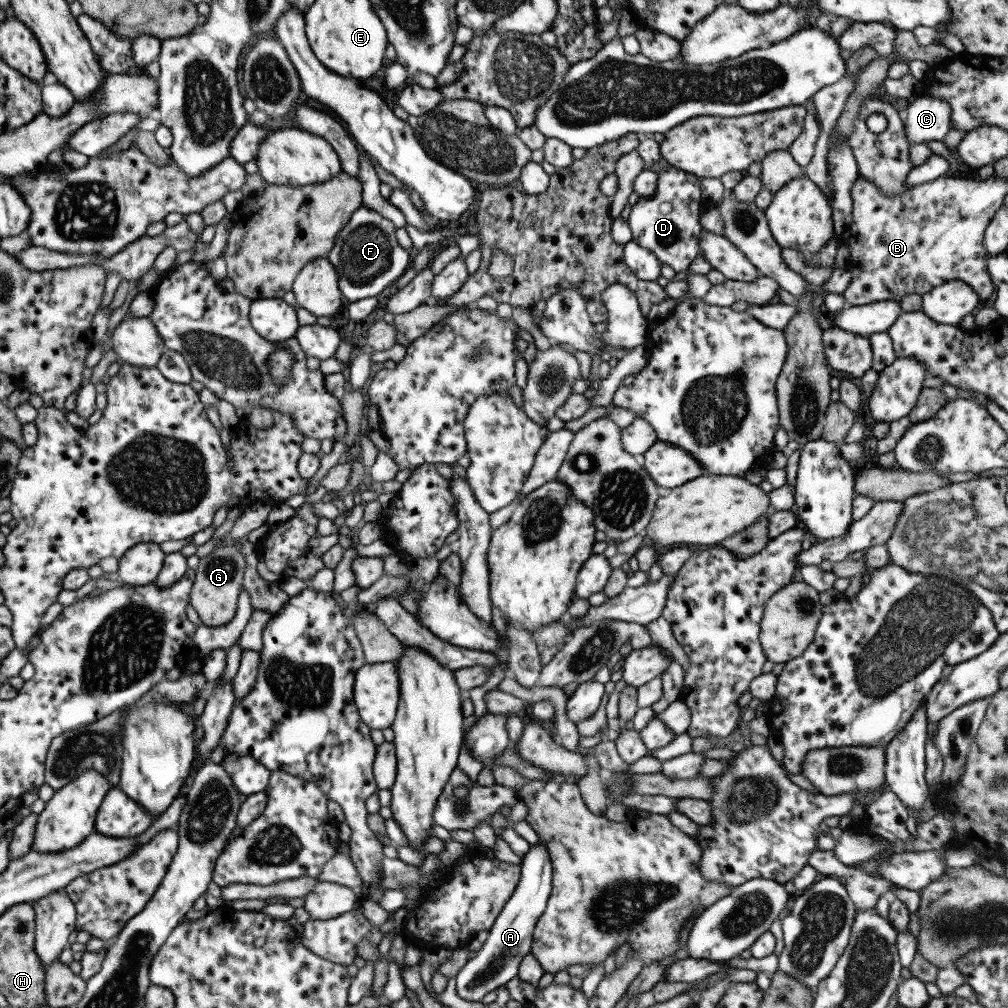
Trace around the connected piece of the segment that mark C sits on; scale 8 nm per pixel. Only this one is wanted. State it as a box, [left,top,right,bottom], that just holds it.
[903,96,951,146]

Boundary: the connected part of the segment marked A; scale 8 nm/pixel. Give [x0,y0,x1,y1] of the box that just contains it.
[455,838,552,1003]

